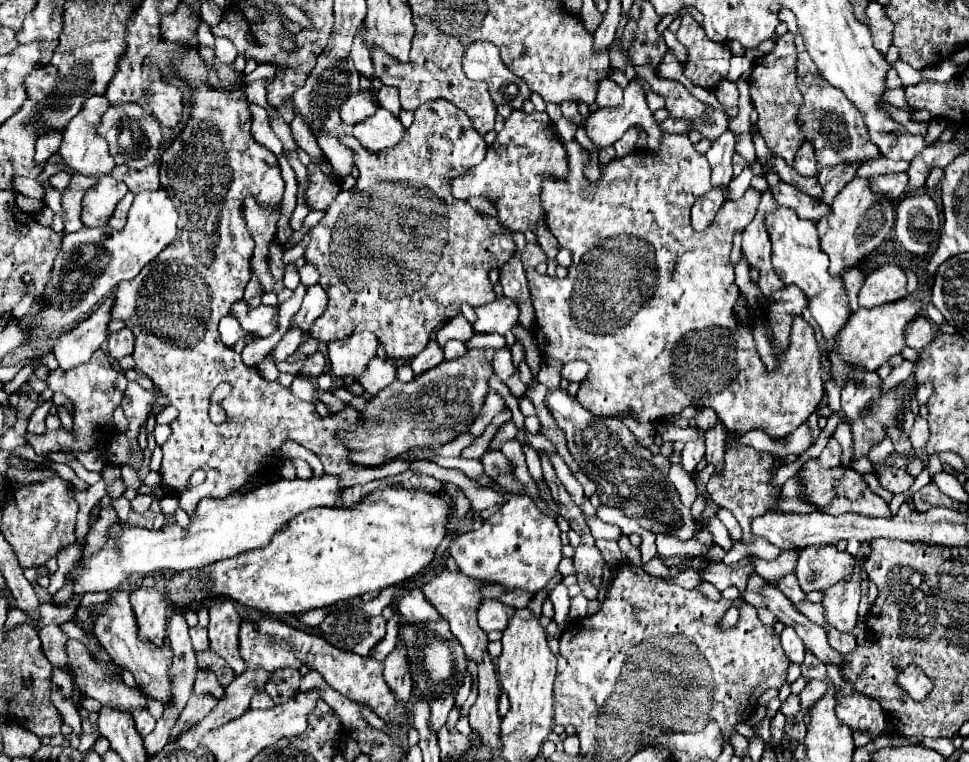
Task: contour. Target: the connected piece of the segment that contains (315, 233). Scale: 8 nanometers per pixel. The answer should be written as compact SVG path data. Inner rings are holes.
M447 99L423 103L415 111L415 121L407 129L407 135L397 147L391 147L391 151L409 153L379 151L373 155L353 137L341 135L339 141L355 153L355 165L361 175L357 187L341 191L327 207L325 217L311 229L305 259L319 265L319 283L329 293L329 305L309 329L309 337L333 341L359 331L371 331L379 337L391 359L409 361L425 349L433 327L453 319L463 303L479 307L495 299L489 271L505 265L515 253L513 233L501 227L497 217L477 213L467 201L453 199L449 191L457 175L465 175L465 171L481 163L487 143L471 127L465 111ZM321 237L329 239L329 251L321 251Z

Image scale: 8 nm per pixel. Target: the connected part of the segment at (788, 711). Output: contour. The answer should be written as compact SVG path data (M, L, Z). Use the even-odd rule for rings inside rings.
M789 695L787 701L781 705L781 711L783 711L787 717L795 717L795 715L801 711L799 697L797 697L797 695Z

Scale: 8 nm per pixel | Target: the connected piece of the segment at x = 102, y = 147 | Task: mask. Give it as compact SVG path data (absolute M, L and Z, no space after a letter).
M93 95L93 97L85 99L85 107L81 107L81 111L63 129L63 143L59 147L59 153L63 157L63 163L67 163L71 167L71 173L103 177L115 167L115 161L109 155L109 147L107 147L105 139L101 139L97 135L97 123L101 123L101 115L109 109L109 105L111 103L105 95Z

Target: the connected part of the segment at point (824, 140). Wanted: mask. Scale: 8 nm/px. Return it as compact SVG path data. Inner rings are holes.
M807 53L797 57L797 75L797 85L805 97L799 111L799 123L803 125L807 141L815 145L819 169L845 161L877 159L879 151L877 147L873 147L873 143L869 143L869 133L865 121L861 119L861 113L857 111L857 107L853 107L853 103L849 103L849 99L845 99L845 95L841 95L841 91L825 83L821 71L817 71L817 65Z

